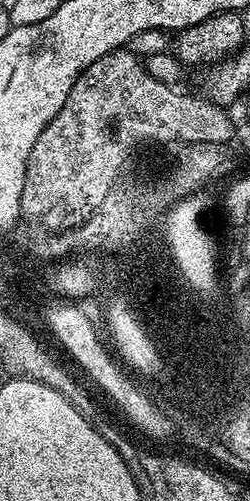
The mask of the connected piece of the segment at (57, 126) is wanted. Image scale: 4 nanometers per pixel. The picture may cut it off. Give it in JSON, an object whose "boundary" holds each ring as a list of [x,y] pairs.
{"boundary":[[[123,47],[96,59],[92,67],[88,67],[76,79],[72,91],[68,91],[68,99],[64,99],[64,107],[40,131],[40,139],[32,147],[26,160],[24,187],[26,188],[26,213],[36,221],[42,221],[46,229],[58,229],[58,225],[74,225],[74,221],[83,222],[82,217],[102,201],[102,193],[106,193],[106,185],[110,185],[110,177],[118,173],[118,165],[122,165],[122,157],[126,153],[139,152],[138,145],[152,147],[159,140],[169,146],[174,141],[183,143],[206,142],[210,146],[225,146],[234,137],[234,121],[223,106],[203,97],[193,97],[190,93],[181,93],[174,85],[165,85],[153,78],[143,65],[143,58],[129,53]]]}

